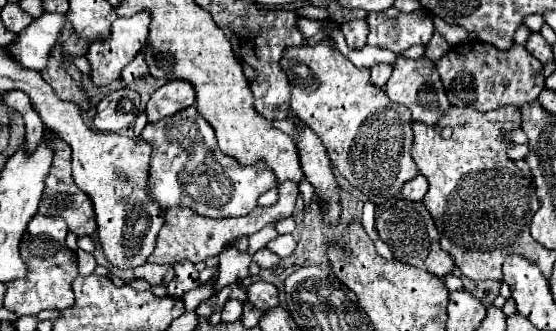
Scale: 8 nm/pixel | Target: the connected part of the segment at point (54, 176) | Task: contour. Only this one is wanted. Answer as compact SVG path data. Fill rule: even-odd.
M61 139L53 141L51 147L55 149L55 157L53 157L49 177L45 179L45 191L43 191L43 197L39 203L39 213L47 215L47 217L53 215L53 217L65 219L65 223L69 225L69 231L73 231L75 235L91 235L97 229L95 213L91 207L93 203L89 197L83 195L83 191L79 191L79 187L71 179L71 147L67 147Z

